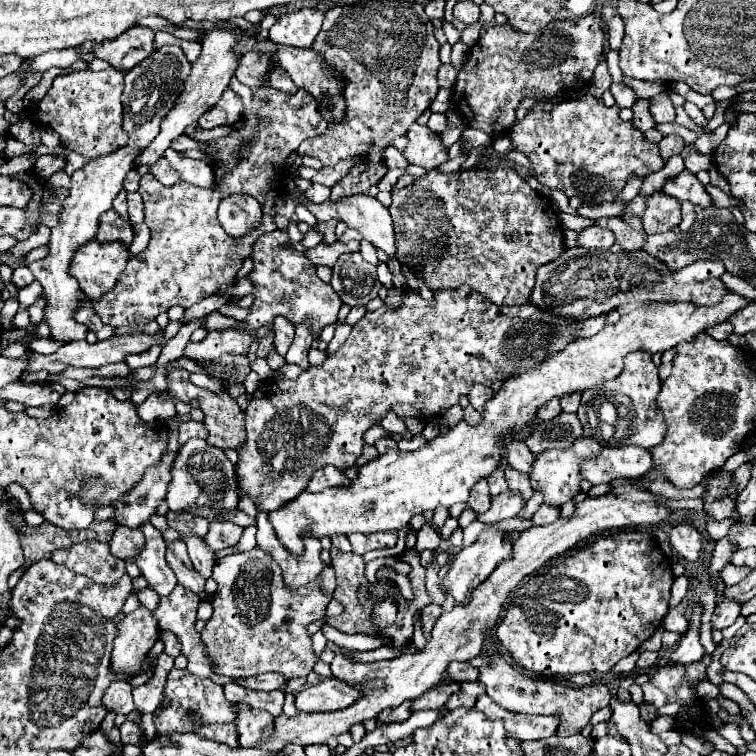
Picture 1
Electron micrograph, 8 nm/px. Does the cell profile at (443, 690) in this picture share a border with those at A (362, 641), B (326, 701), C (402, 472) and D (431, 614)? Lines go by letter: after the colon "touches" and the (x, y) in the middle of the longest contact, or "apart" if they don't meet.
A: apart
B: apart
C: apart
D: apart

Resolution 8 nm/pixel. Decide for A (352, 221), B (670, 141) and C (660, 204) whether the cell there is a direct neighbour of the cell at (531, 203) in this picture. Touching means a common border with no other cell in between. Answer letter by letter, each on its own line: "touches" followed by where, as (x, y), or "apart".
A: touches (393, 230)
B: apart
C: apart

